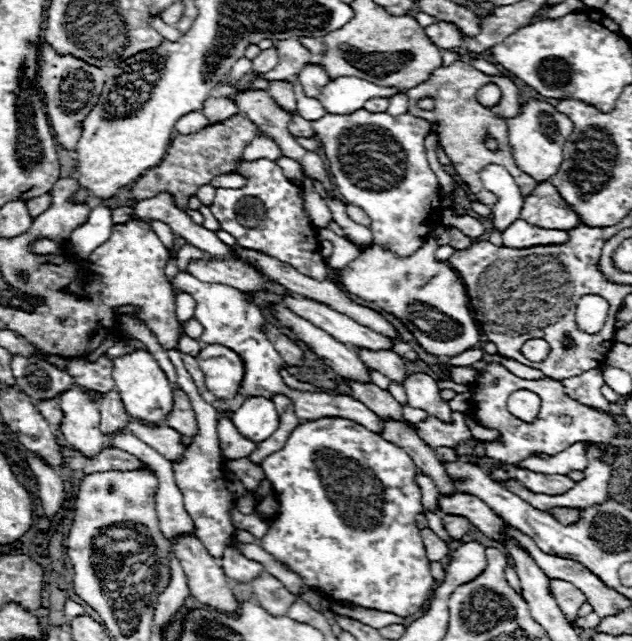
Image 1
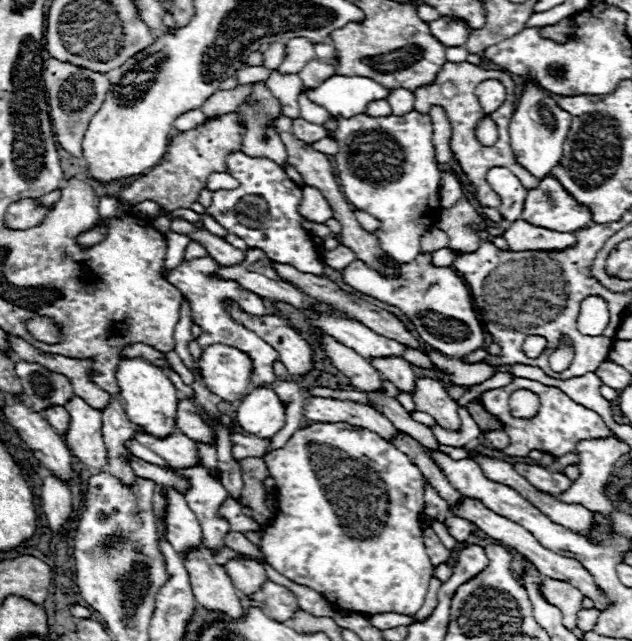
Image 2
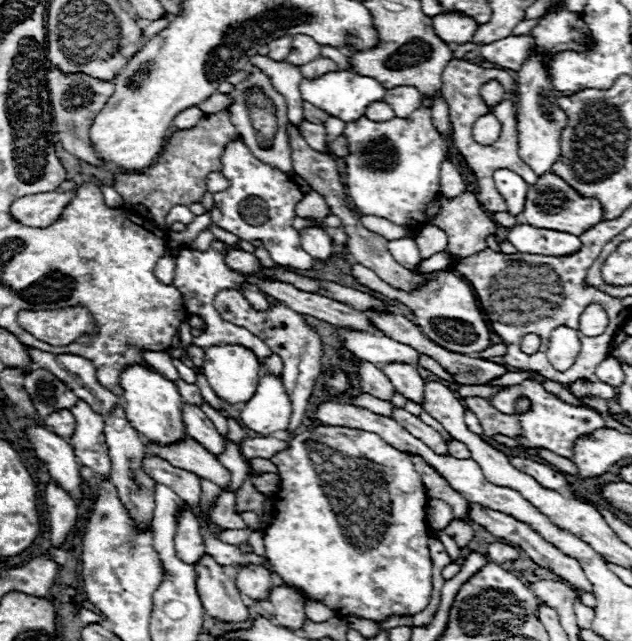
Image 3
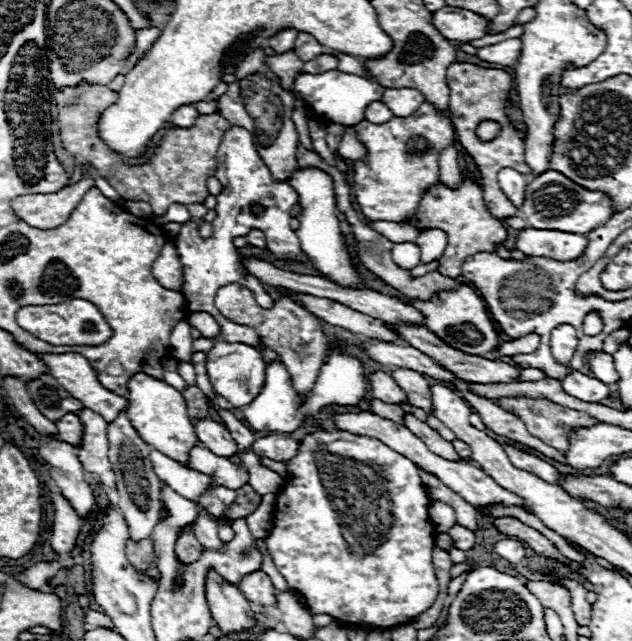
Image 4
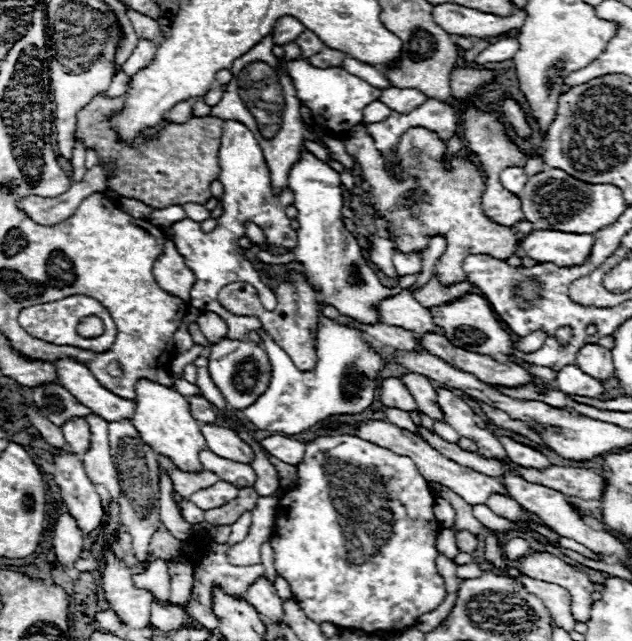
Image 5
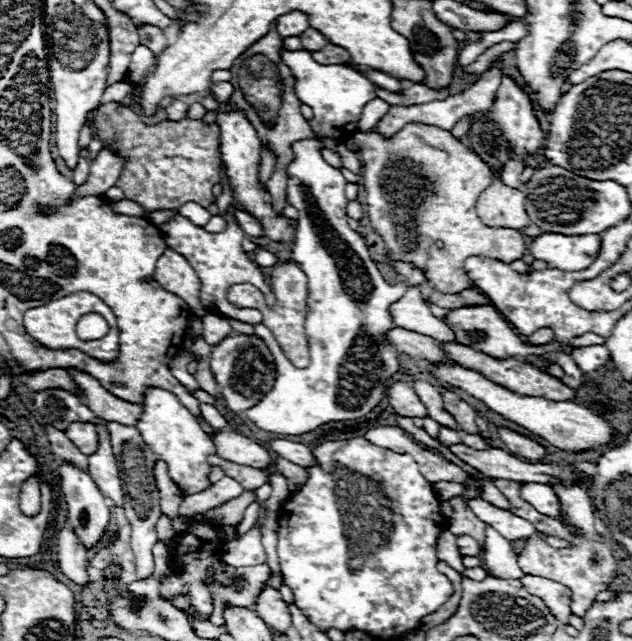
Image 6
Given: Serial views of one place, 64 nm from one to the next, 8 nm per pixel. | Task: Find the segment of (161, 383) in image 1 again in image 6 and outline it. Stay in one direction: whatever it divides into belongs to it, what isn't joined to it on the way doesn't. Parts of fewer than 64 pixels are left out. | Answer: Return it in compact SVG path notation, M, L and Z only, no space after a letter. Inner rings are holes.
M160 388L146 390L142 408L144 408L144 414L136 428L142 432L142 438L146 440L146 444L150 444L150 450L168 464L168 472L174 484L184 494L194 494L194 492L202 492L204 488L210 488L208 474L212 466L208 464L208 456L216 454L216 446L202 430L196 416L192 416L188 408L182 406L174 394Z

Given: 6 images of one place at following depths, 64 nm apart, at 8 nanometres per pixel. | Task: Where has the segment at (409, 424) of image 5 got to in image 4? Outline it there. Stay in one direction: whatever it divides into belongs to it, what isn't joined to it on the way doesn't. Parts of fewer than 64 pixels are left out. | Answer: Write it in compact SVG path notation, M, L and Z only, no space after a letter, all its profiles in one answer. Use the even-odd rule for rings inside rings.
M372 398L370 404L372 404L372 412L376 412L378 416L382 416L386 420L392 420L392 422L404 426L404 410L400 406L382 404L382 400L376 400L376 398Z

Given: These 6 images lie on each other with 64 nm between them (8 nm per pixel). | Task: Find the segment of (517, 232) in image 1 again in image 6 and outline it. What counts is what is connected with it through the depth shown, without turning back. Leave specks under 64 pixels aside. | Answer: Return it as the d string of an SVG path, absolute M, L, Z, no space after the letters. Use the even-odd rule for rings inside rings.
M542 234L530 244L530 252L536 260L548 262L554 268L576 272L584 270L598 258L600 234L586 236L564 236L564 234Z

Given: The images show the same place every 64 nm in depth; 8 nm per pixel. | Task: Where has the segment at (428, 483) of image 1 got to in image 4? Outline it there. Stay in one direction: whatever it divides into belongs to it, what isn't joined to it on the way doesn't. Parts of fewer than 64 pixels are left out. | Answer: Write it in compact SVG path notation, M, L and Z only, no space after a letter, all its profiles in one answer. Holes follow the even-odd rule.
M438 500L430 502L430 520L434 522L436 532L448 532L448 528L452 528L456 524L454 510L448 504L438 502Z

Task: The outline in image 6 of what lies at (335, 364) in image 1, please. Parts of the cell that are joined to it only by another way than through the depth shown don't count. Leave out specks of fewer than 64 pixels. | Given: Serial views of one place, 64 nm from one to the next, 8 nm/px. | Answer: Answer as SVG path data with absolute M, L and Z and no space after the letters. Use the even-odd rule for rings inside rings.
M396 382L390 388L390 404L392 408L400 414L400 416L408 416L408 418L428 418L428 410L422 404L422 400L418 398L418 394L414 392L414 388L406 382Z

